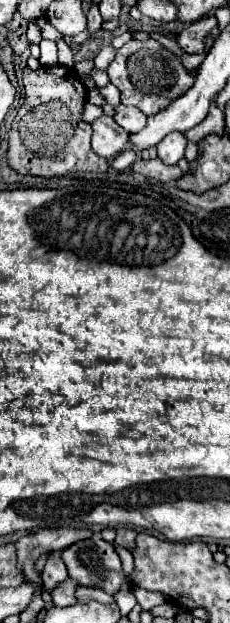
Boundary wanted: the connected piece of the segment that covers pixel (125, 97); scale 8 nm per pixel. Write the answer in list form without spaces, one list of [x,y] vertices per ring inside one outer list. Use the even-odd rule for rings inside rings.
[[[148,38],[144,42],[128,40],[116,52],[116,58],[110,62],[106,72],[110,82],[120,90],[122,104],[130,104],[146,116],[164,110],[172,100],[180,98],[194,84],[196,78],[196,70],[186,70],[182,60],[154,38]]]

